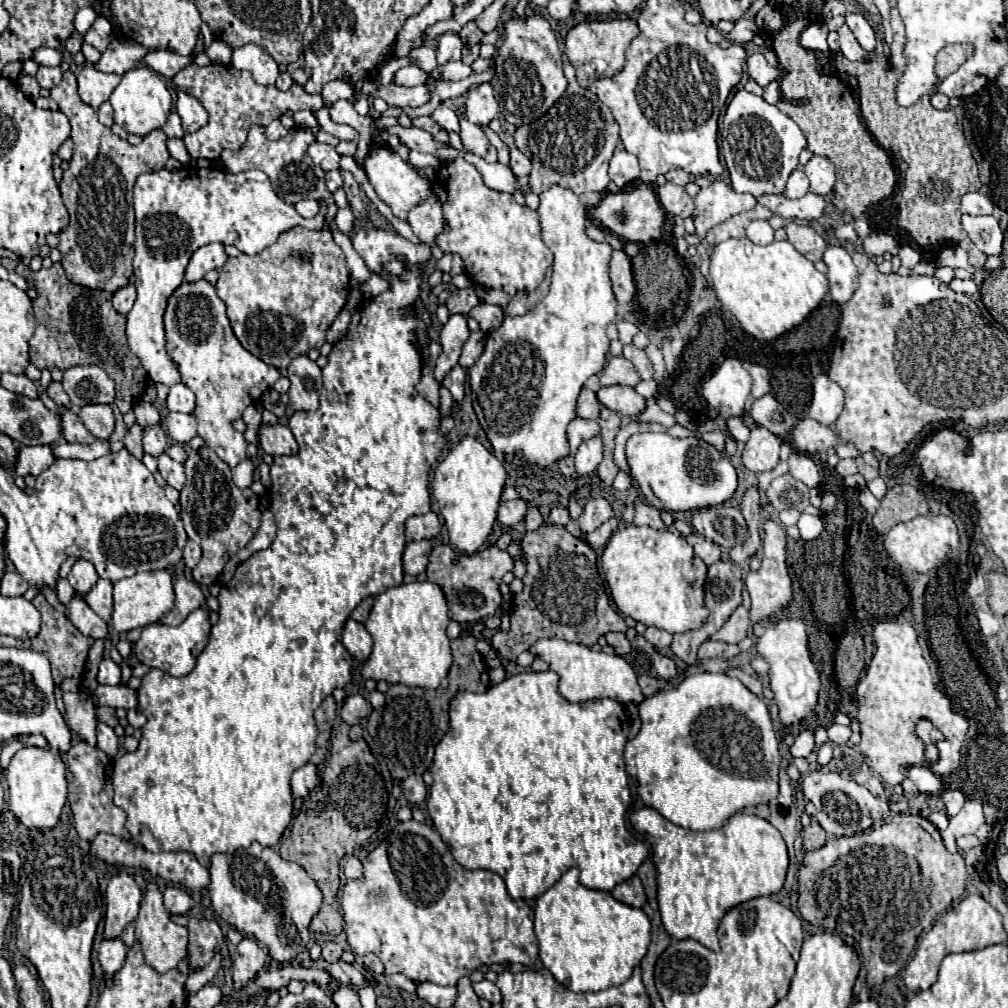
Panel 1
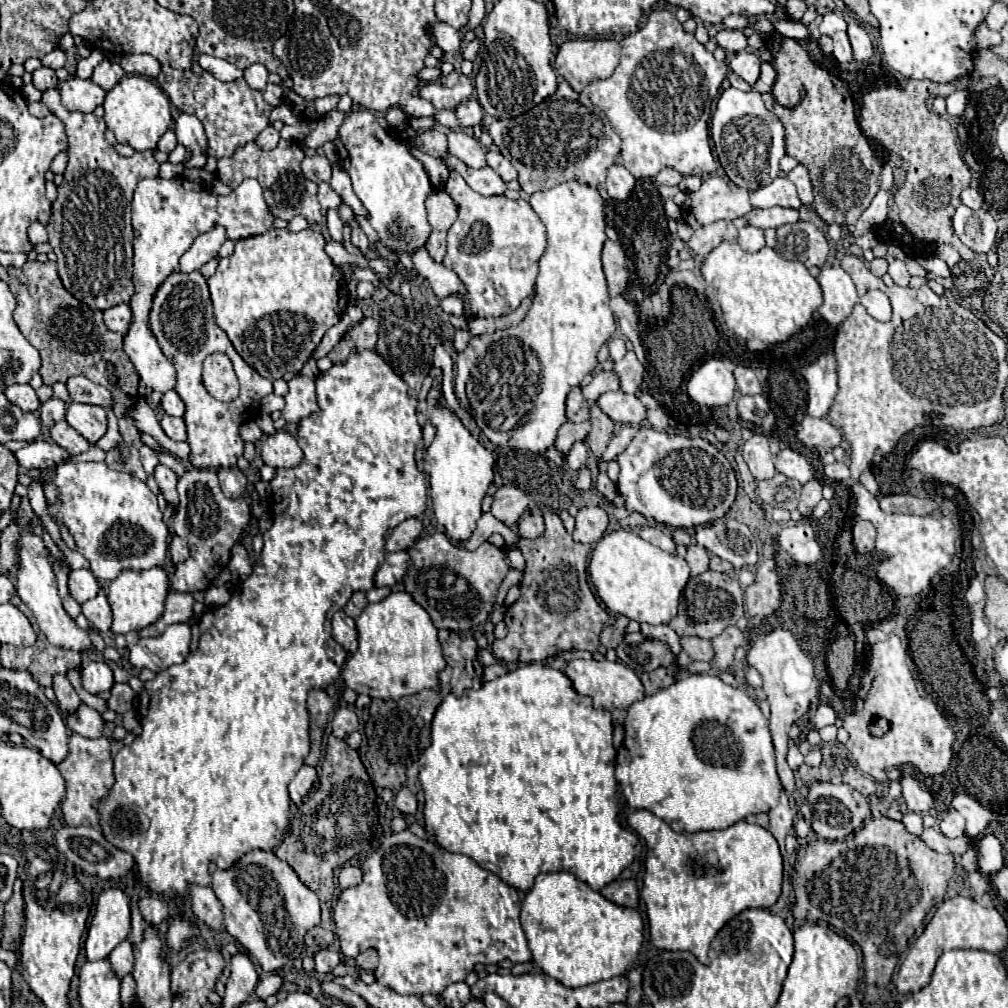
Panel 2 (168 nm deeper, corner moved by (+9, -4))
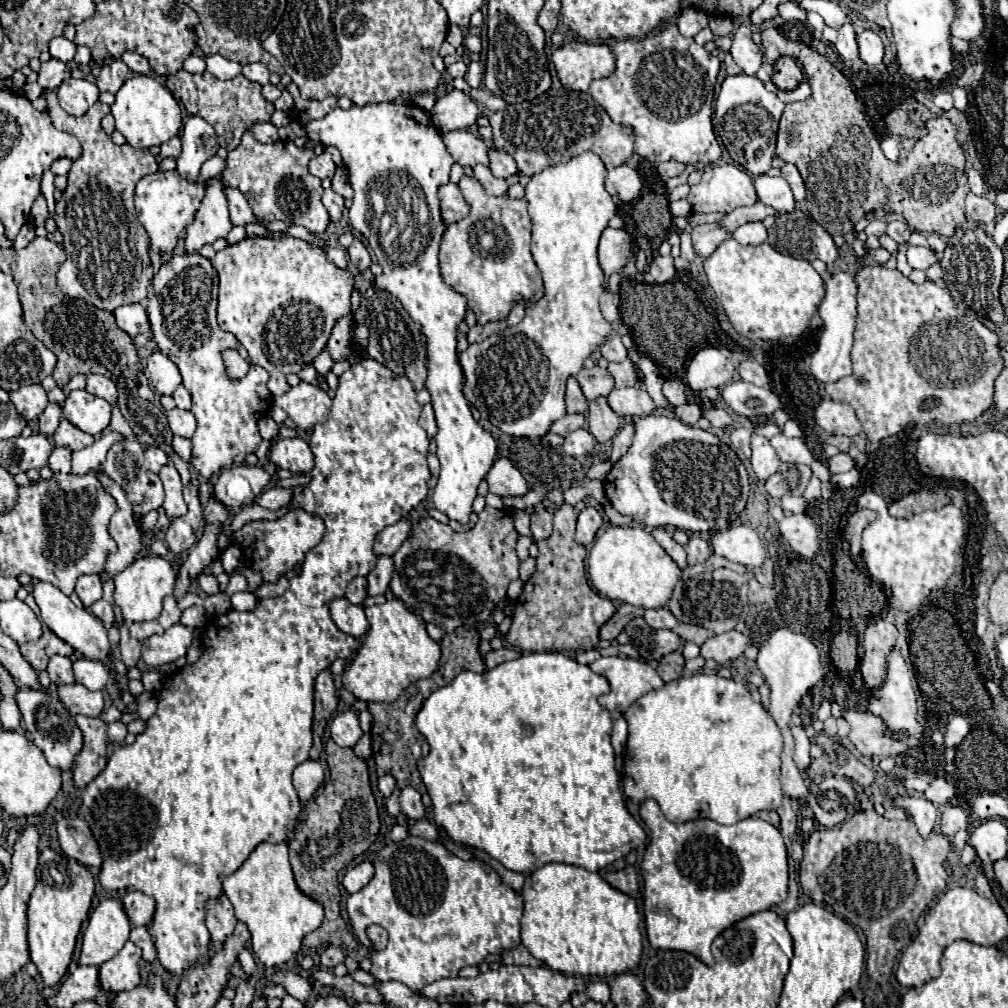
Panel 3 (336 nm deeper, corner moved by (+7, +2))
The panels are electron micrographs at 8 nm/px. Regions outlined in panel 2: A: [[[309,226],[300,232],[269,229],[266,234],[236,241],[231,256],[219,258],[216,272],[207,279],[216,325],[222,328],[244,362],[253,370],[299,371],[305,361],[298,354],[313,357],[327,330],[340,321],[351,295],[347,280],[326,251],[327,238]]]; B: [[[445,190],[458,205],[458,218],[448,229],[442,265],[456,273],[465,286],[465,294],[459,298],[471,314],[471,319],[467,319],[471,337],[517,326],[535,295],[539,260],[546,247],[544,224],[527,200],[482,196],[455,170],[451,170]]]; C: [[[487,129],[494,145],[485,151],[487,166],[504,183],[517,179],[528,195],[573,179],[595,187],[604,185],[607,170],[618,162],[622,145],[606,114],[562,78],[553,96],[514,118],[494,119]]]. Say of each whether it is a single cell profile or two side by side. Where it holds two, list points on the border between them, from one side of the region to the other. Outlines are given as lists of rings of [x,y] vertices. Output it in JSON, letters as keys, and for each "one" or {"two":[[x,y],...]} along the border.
{"A":"one","B":{"two":[[531,297],[526,297],[506,315],[499,315],[493,318],[471,317]]},"C":{"two":[[494,148],[513,165],[517,172],[517,178]]}}

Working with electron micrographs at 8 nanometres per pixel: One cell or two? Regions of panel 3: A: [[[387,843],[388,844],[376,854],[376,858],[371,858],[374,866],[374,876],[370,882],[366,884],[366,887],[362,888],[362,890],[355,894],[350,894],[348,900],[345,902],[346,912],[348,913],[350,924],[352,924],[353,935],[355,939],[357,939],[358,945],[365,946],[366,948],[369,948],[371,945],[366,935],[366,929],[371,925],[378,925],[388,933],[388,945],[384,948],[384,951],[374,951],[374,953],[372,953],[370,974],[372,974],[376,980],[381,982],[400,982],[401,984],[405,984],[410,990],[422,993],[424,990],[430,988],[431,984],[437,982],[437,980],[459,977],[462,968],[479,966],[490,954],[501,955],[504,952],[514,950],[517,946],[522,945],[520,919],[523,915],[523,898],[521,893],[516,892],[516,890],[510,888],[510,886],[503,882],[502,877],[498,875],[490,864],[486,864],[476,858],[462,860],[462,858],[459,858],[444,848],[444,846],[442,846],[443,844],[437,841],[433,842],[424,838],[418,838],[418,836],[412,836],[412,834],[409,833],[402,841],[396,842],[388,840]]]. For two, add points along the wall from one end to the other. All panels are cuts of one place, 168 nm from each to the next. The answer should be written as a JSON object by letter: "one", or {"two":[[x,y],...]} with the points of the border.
{"A":"one"}

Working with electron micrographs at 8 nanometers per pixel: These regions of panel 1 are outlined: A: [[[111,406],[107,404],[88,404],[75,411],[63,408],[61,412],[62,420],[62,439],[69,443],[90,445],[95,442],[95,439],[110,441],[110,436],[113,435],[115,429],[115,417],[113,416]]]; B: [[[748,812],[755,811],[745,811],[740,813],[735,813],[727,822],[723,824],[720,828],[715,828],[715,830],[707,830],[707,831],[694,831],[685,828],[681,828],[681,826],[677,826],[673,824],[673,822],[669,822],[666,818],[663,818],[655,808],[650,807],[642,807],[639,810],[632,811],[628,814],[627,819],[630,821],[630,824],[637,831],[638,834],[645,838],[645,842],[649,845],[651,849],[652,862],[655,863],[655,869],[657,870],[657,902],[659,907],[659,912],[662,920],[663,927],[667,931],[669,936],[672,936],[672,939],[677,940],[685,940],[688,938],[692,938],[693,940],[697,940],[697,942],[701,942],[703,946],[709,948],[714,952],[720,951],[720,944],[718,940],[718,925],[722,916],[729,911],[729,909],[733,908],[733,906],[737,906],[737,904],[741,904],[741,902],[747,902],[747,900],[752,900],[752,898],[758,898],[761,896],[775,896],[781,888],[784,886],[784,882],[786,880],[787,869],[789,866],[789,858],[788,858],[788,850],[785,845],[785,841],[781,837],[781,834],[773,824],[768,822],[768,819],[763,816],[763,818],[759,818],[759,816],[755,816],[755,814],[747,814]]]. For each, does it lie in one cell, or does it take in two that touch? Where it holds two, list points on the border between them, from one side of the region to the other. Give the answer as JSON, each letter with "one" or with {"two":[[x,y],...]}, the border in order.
{"A":{"two":[[77,411],[78,417],[84,426],[96,438]]},"B":"one"}

